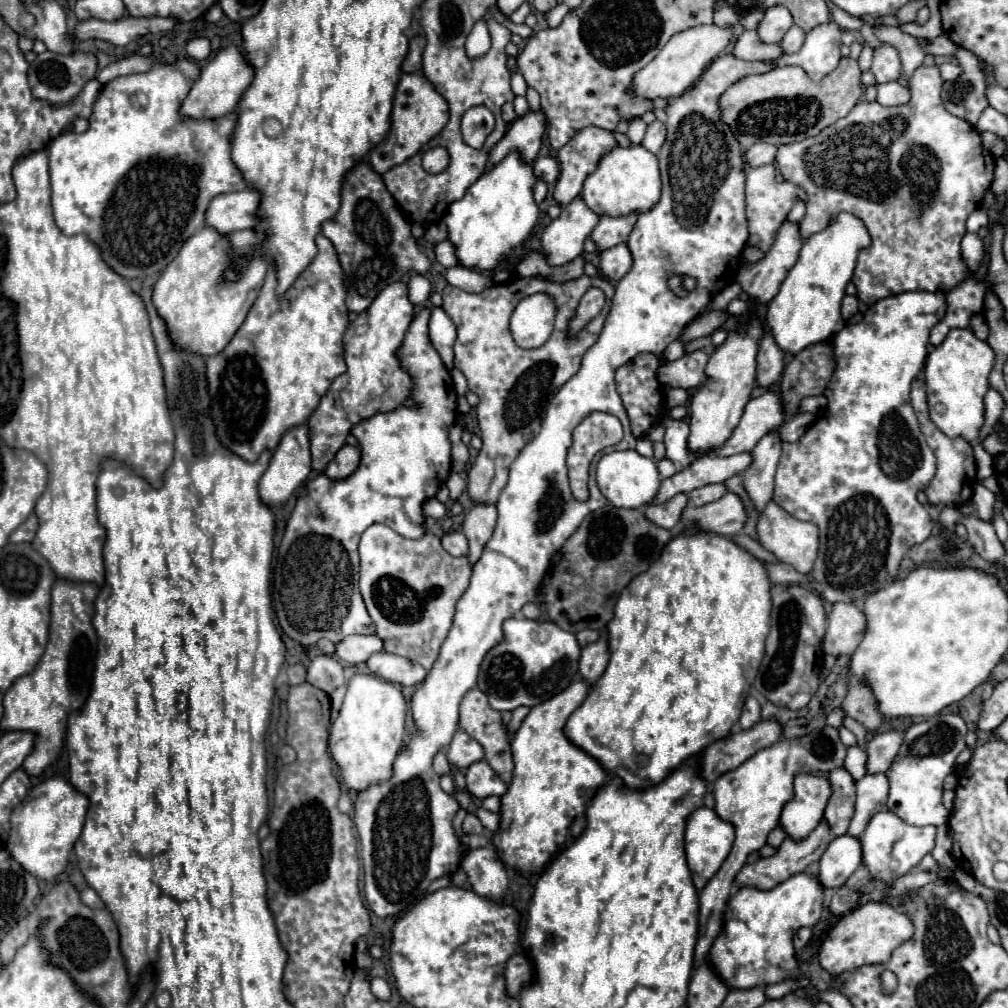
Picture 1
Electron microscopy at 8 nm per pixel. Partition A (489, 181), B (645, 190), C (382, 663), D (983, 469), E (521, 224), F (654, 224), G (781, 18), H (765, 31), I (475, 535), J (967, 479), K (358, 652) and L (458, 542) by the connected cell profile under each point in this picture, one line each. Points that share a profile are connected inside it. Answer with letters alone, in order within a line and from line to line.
A E
B
C
D
F
G H
I
J
K
L

